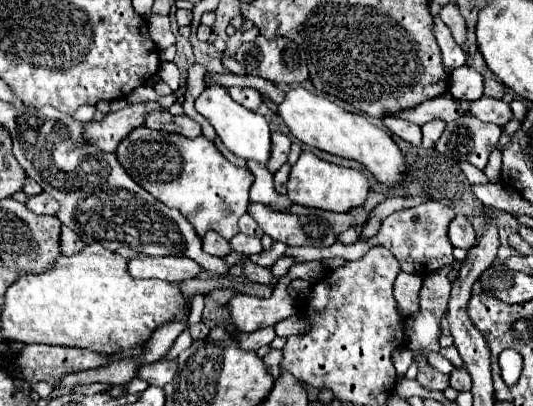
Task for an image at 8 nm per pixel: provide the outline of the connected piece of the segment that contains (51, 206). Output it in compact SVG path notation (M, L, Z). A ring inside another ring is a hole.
M41 192L37 196L27 196L25 206L35 214L55 214L57 212L57 200L49 196L47 192Z

